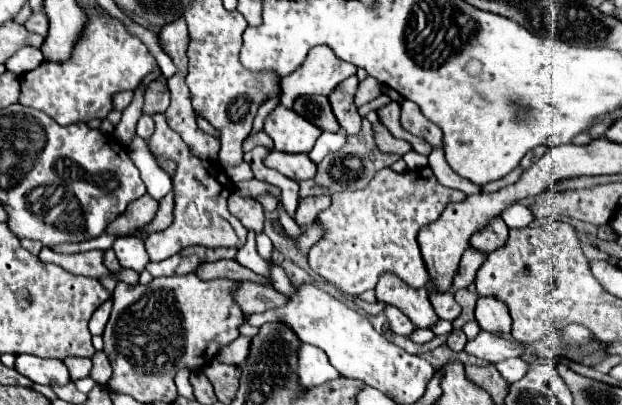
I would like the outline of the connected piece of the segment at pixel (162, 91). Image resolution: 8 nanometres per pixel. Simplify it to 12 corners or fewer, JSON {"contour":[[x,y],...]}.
{"contour":[[152,82],[144,96],[143,114],[166,111],[170,89]]}

